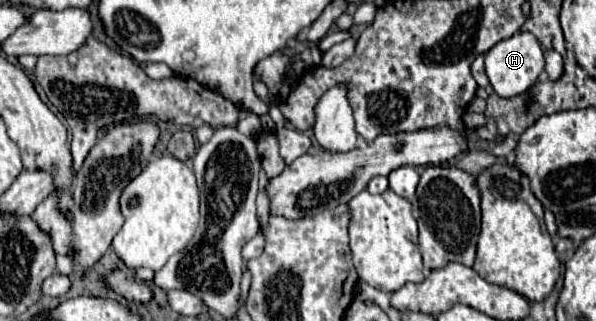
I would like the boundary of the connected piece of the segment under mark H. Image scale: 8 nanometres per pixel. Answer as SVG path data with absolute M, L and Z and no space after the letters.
M526 31L514 33L512 37L496 43L486 53L488 79L500 97L516 97L526 93L536 83L536 77L540 75L542 69L544 69L544 53L540 49L540 43L532 33Z

